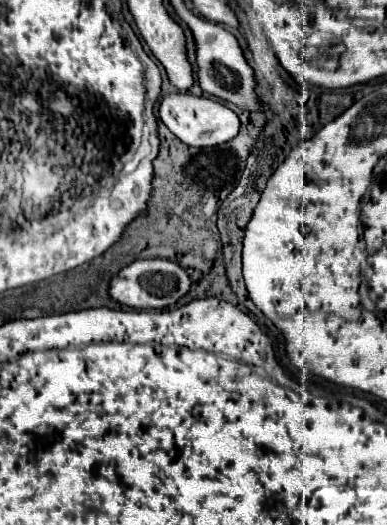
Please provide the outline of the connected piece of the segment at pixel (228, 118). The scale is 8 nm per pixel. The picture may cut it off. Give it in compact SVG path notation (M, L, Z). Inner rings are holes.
M169 93L161 99L159 119L167 129L185 145L191 147L215 147L231 141L239 133L239 117L233 109L213 97L197 97L193 93Z

